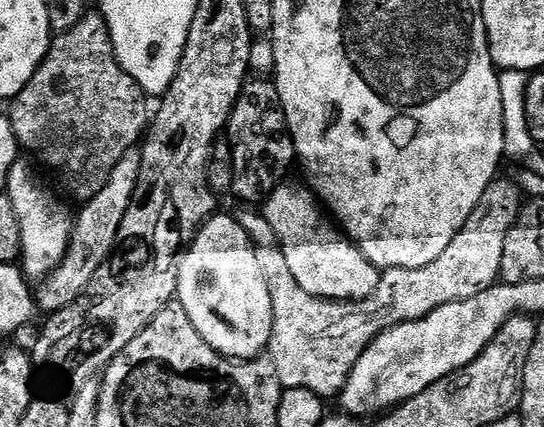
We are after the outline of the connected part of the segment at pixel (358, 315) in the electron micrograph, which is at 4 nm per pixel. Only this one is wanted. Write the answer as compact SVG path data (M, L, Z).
M495 180L487 192L483 192L479 204L475 204L471 216L467 216L467 224L463 224L455 240L447 244L439 260L423 268L384 271L379 288L362 302L316 298L299 288L271 228L266 225L253 228L251 237L257 245L273 305L273 335L267 354L273 359L282 387L287 390L307 388L325 400L332 394L333 397L340 395L359 356L385 330L426 318L447 304L467 300L494 285L501 276L507 232L515 224L523 205L522 191L512 181L501 181Z

